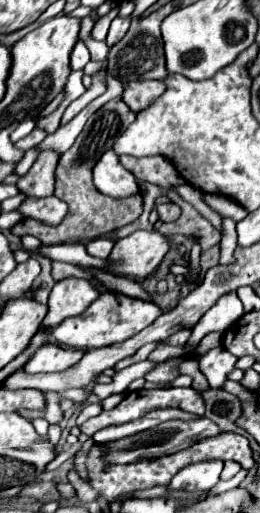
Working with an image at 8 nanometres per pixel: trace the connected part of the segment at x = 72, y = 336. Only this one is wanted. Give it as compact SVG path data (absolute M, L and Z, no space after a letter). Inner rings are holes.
M104 292L98 300L94 300L88 306L88 312L84 316L74 316L72 320L64 320L60 328L52 330L52 340L58 340L66 346L76 348L102 348L116 342L124 342L130 336L138 334L146 326L150 326L158 318L158 306L140 298L130 298L118 292Z

